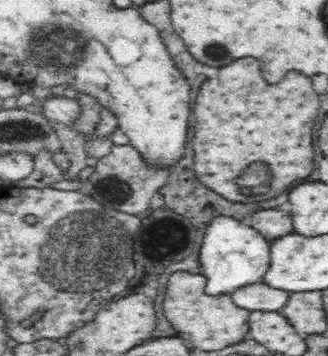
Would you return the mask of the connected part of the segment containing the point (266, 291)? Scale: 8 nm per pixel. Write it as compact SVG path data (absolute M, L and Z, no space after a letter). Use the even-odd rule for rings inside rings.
M254 284L250 288L242 288L242 292L234 292L232 298L240 308L246 308L250 312L280 312L288 304L290 292Z

